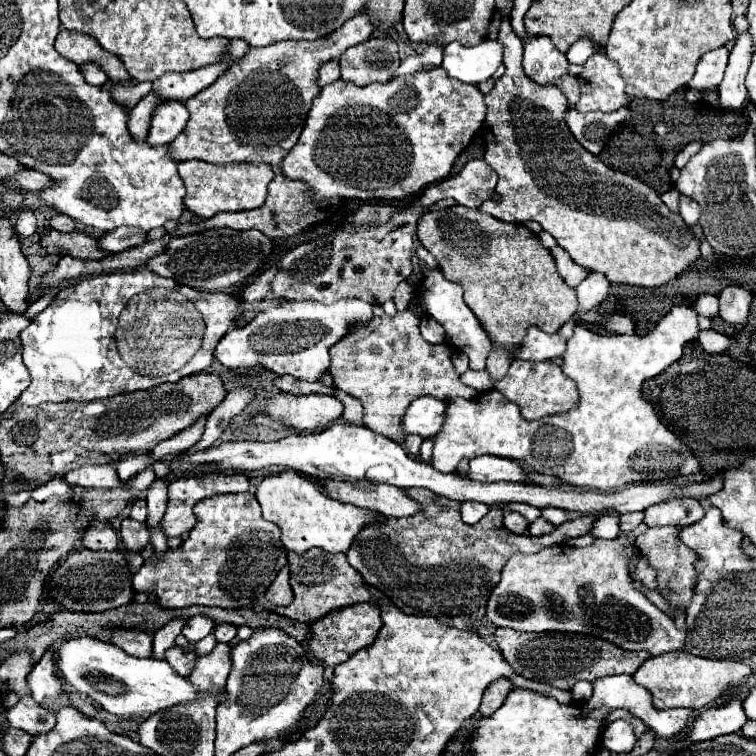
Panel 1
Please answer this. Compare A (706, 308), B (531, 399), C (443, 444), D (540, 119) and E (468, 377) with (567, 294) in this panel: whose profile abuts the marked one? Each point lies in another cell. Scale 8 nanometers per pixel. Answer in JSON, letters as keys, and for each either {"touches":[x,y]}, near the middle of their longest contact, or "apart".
{"A":"apart","B":{"touches":[506,373]},"C":{"touches":[525,334]},"D":{"touches":[497,217]},"E":{"touches":[489,376]}}

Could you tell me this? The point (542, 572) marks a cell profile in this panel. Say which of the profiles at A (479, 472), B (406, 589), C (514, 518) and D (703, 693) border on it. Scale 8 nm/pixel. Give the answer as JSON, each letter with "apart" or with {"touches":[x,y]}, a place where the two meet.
{"A":"apart","B":{"touches":[510,559]},"C":"apart","D":{"touches":[668,652]}}

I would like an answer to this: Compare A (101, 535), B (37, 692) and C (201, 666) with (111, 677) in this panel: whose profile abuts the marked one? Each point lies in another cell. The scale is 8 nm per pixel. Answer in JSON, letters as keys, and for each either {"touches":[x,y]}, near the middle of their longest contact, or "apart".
{"A":"apart","B":{"touches":[55,666]},"C":{"touches":[192,685]}}

